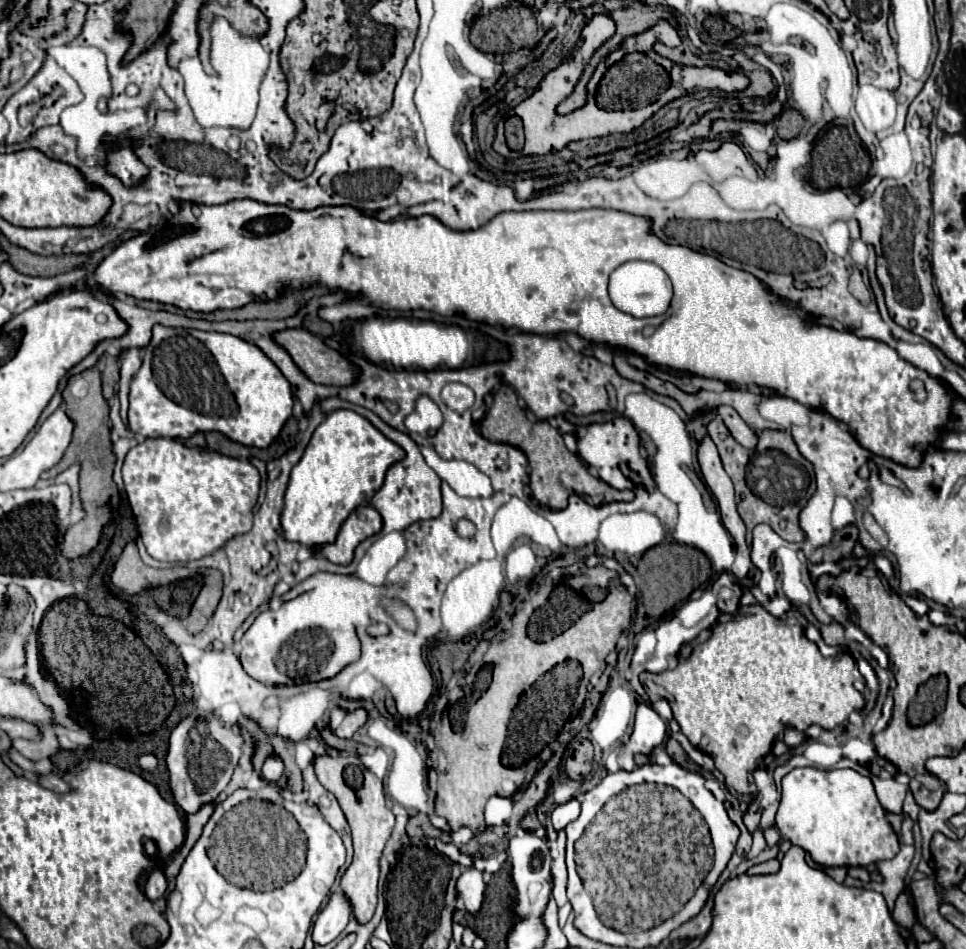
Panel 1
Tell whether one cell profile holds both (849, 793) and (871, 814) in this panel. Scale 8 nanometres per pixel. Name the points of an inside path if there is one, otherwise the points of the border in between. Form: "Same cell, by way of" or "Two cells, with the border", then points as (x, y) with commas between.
Same cell, by way of (862, 819)

